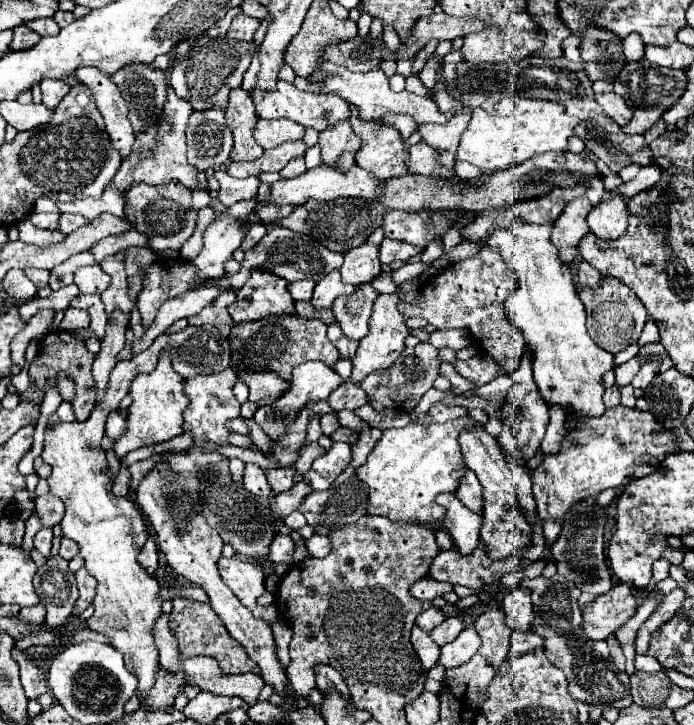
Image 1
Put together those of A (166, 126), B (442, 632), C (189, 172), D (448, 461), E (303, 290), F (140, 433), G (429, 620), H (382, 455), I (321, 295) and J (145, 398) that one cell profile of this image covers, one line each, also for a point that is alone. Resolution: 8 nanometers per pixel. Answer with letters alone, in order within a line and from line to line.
A C
B
D H
E
F J
G
I

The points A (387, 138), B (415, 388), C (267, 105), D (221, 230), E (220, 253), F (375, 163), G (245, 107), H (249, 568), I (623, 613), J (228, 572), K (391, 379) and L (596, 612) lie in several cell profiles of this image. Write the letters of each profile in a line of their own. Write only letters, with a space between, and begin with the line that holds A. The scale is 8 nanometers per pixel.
A F
B K
C
D E
G
H J
I L

